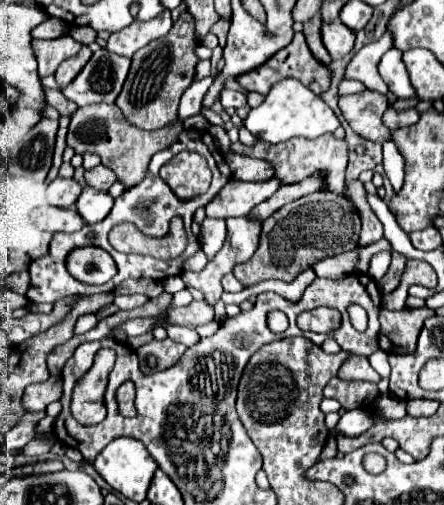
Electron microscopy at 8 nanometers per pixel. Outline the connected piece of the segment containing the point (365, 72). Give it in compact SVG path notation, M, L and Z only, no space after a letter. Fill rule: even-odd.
M387 28L385 34L379 40L375 40L371 44L365 44L351 58L351 62L345 68L345 76L343 78L359 80L359 82L365 84L365 88L387 94L387 84L381 80L375 64L379 64L379 56L383 56L383 52L387 52L389 48L393 48L393 36L391 36L391 32Z

